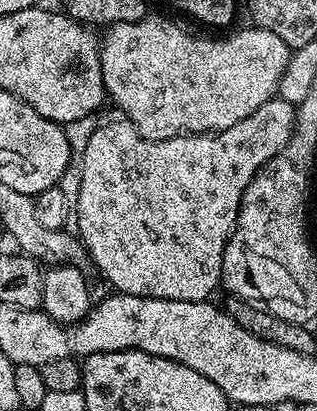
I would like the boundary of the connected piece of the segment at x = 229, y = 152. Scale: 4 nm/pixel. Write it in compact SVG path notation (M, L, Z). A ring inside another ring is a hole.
M274 97L263 105L259 105L259 109L251 113L251 117L243 117L243 121L208 135L180 135L174 139L145 139L128 121L102 122L91 135L87 149L84 149L79 159L82 181L79 184L79 201L75 214L75 220L77 220L75 231L81 242L85 244L92 266L101 270L102 277L113 286L110 288L116 289L123 295L155 297L171 301L195 301L196 303L208 300L209 294L215 289L218 290L221 281L223 253L229 240L229 234L233 232L233 226L237 224L237 214L241 208L243 193L265 163L271 161L271 157L278 155L289 144L293 137L293 122L296 120L297 112L294 104L288 103L283 98Z

